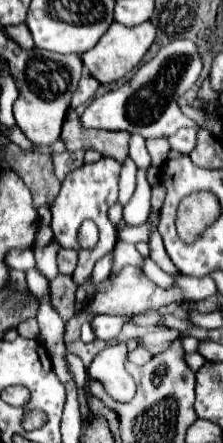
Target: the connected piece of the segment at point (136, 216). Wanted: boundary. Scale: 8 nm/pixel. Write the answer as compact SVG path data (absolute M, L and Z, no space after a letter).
M140 168L136 176L136 190L130 202L124 206L124 222L130 226L140 226L150 214L150 184L146 180L146 170Z

